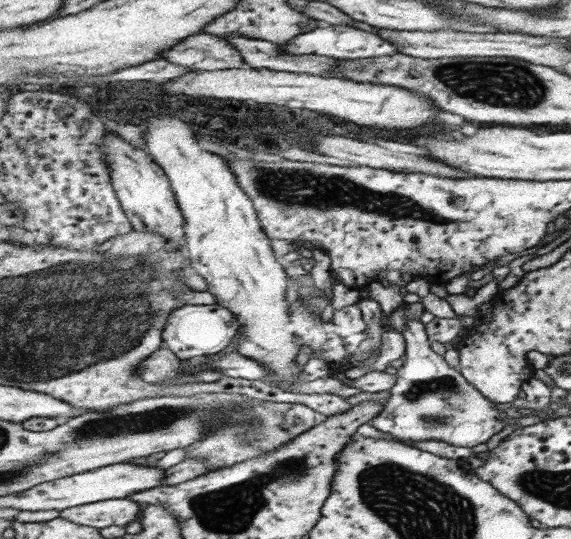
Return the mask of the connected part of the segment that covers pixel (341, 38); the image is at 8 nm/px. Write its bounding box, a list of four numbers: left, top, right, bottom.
[281,24,399,59]

